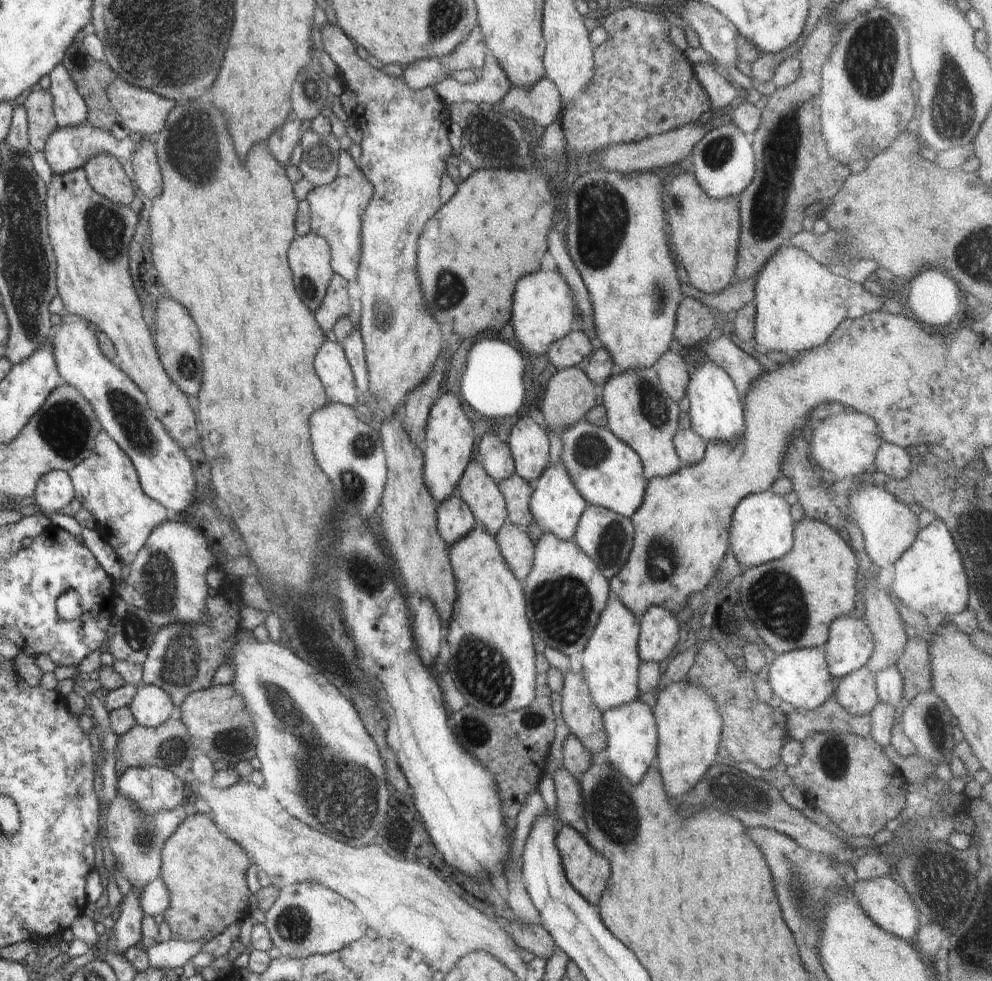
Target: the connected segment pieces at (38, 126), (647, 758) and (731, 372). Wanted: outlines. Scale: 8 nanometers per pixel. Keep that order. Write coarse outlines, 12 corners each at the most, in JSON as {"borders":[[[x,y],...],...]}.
{"borders":[[[32,89],[21,100],[29,144],[44,151],[58,128],[49,90]],[[635,699],[602,716],[607,762],[638,785],[657,759],[652,707]],[[721,332],[701,348],[741,403],[764,368]]]}

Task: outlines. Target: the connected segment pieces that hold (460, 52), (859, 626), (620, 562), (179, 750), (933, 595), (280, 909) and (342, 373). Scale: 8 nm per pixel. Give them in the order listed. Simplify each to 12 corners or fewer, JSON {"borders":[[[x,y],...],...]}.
{"borders":[[[480,28],[450,54],[449,68],[472,70],[488,53]],[[862,617],[830,624],[823,648],[832,677],[863,668],[874,651]],[[587,505],[574,542],[610,581],[628,561],[628,517]],[[177,712],[118,740],[122,770],[164,768],[188,778],[193,746]],[[919,528],[893,565],[890,595],[926,618],[967,609],[948,528]],[[316,882],[265,910],[290,959],[338,952],[366,932],[362,912]],[[324,340],[314,366],[330,402],[357,407],[340,342]]]}

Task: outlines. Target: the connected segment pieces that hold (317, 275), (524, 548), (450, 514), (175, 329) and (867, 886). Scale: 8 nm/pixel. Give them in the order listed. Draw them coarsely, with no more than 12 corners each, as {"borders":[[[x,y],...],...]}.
{"borders":[[[296,238],[288,264],[300,300],[323,304],[333,269],[326,241]],[[506,521],[494,536],[502,559],[521,583],[533,566],[535,542]],[[457,490],[436,508],[449,547],[478,526]],[[156,302],[155,348],[184,394],[200,388],[200,338],[186,308]],[[893,875],[858,881],[854,896],[885,932],[910,941],[919,917]]]}

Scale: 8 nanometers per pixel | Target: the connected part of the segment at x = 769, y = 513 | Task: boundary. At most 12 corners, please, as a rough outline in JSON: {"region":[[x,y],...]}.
{"region":[[749,495],[735,507],[730,550],[742,569],[792,549],[784,496]]}

